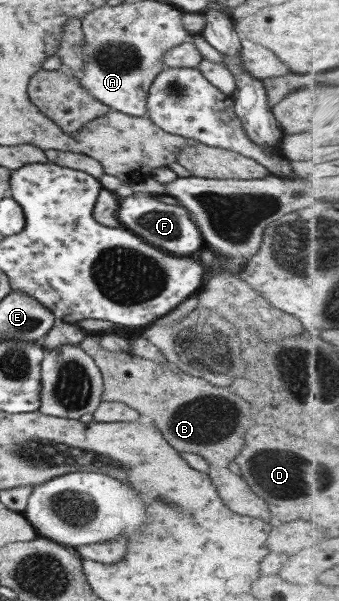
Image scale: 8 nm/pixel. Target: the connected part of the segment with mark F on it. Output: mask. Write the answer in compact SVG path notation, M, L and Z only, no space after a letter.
M150 194L130 195L128 198L118 198L118 202L115 218L121 227L140 238L140 240L148 242L150 246L163 251L166 255L191 257L205 246L199 231L191 220L191 214L182 206L170 206L164 203L163 197Z

